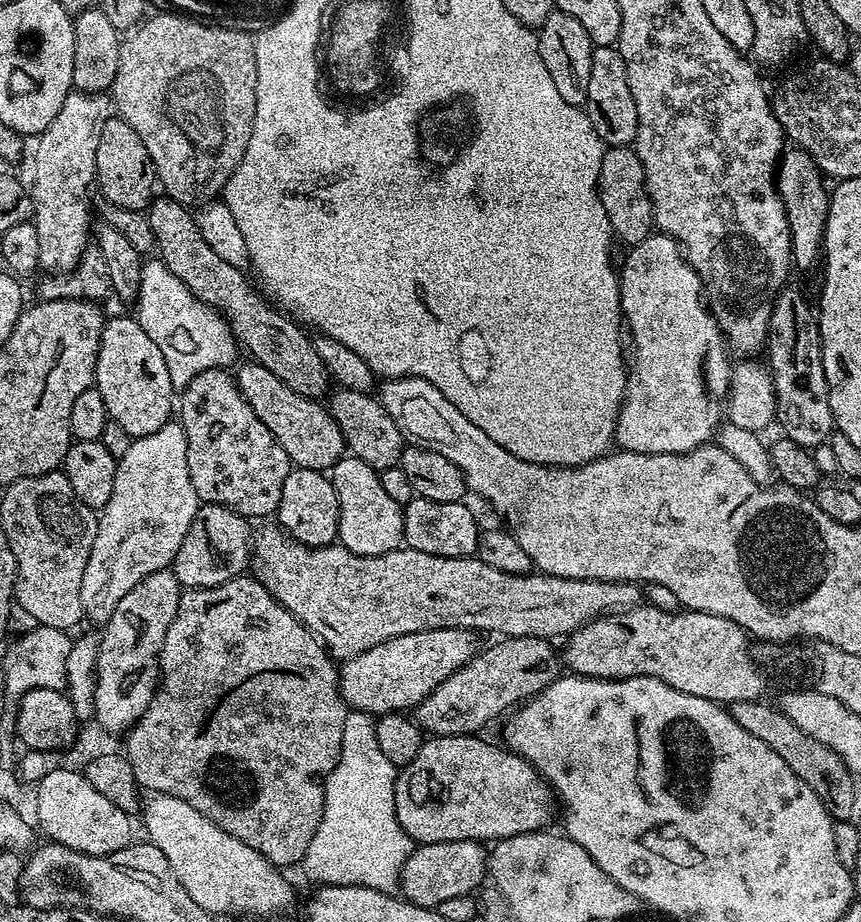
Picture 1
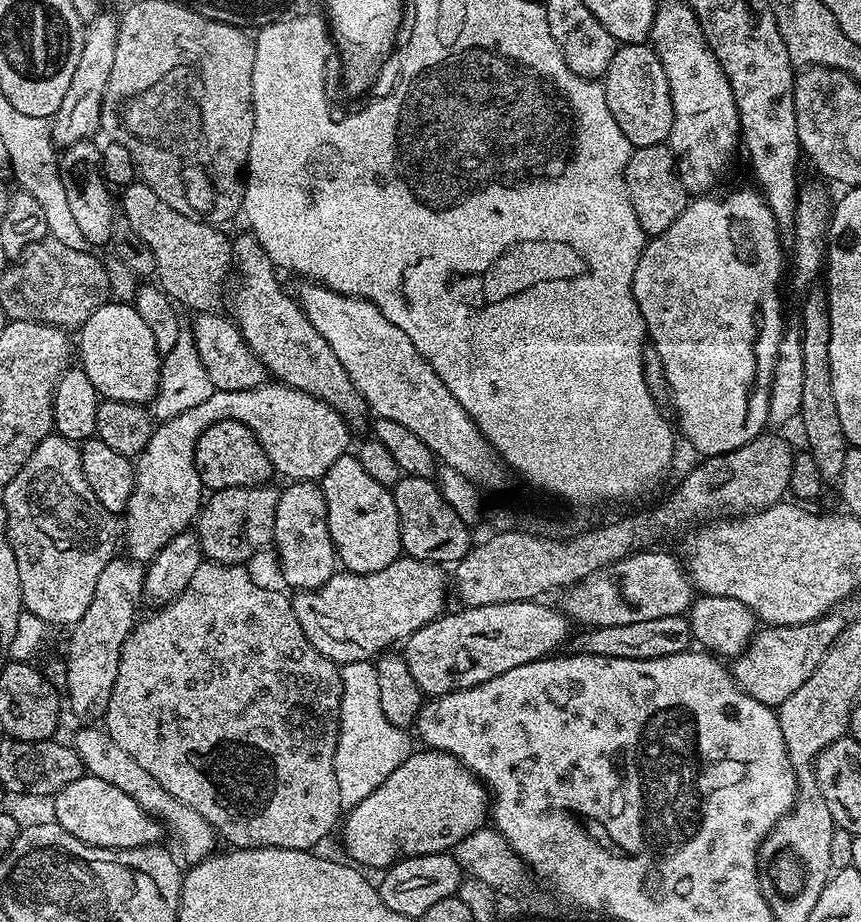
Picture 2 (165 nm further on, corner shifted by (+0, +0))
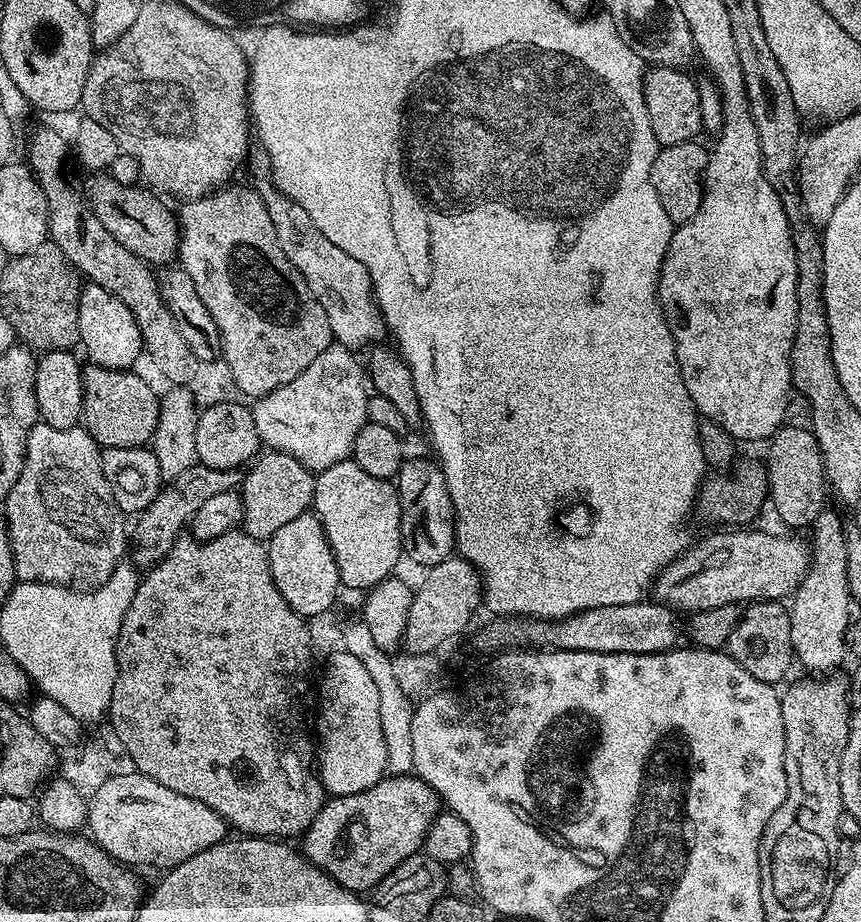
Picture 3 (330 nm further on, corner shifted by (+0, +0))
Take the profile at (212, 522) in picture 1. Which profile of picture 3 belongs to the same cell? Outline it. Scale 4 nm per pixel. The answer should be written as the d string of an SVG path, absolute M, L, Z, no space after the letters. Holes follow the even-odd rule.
M265 451L243 473L243 531L251 534L256 540L265 542L271 540L278 530L282 530L282 526L286 526L286 522L298 518L298 514L312 508L312 495L315 485L316 476L309 468L302 466L302 462L298 462L293 456L285 452Z

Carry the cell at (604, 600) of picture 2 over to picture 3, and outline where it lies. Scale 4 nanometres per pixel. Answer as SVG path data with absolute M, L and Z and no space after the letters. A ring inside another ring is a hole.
M712 530L705 540L693 543L674 562L670 562L656 575L654 596L661 604L680 614L702 610L714 610L714 606L735 604L744 606L755 601L783 601L791 597L802 578L808 572L810 548L799 540L799 535L775 536L772 532L748 532L752 530Z

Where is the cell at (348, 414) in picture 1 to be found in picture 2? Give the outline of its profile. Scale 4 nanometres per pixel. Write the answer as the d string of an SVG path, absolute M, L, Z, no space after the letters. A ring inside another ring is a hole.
M245 234L245 236L235 237L234 272L240 277L237 278L236 289L232 292L231 319L238 325L242 338L248 343L250 350L254 350L254 354L261 360L269 373L279 383L287 384L290 388L300 388L306 394L326 402L349 422L362 419L364 412L366 413L362 394L356 389L354 382L350 382L350 374L346 374L346 370L342 370L342 362L338 362L334 350L330 350L330 342L326 342L326 338L322 338L322 334L318 334L318 330L314 330L310 318L299 303L293 297L292 300L288 297L287 290L280 285L280 280L276 277L277 269L256 236Z

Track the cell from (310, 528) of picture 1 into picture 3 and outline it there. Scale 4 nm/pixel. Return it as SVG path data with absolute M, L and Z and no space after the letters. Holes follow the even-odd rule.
M309 510L298 514L282 530L278 530L267 541L270 574L274 586L286 598L286 602L299 616L311 618L320 616L336 600L336 591L341 591L340 571L332 553L326 530L317 518L315 511Z

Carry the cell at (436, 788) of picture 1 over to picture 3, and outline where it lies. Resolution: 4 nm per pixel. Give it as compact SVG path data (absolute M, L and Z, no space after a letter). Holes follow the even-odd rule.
M385 775L384 779L370 786L370 790L362 790L349 796L334 796L324 803L312 825L302 834L302 855L344 888L357 894L367 893L388 877L399 864L406 862L406 858L417 855L423 849L428 828L441 808L436 791L419 776Z

